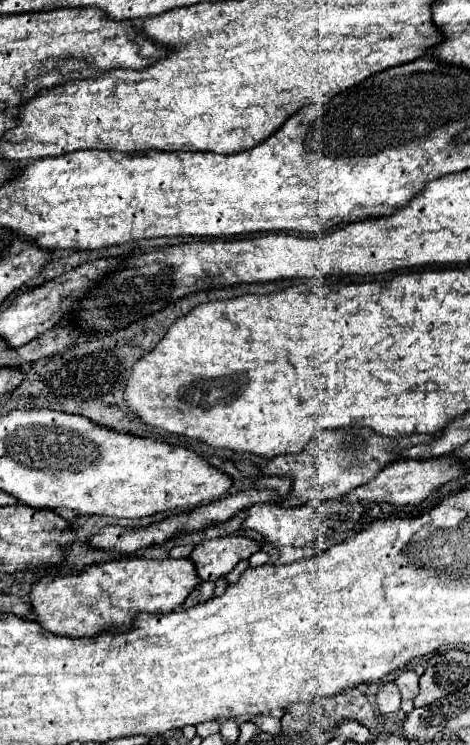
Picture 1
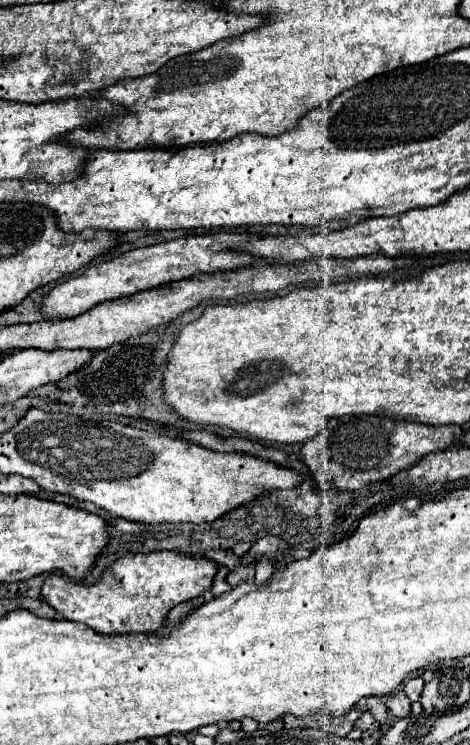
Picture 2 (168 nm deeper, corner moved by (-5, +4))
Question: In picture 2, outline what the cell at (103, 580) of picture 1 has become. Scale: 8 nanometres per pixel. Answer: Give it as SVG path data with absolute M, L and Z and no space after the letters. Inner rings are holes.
M179 552L127 554L113 564L97 584L77 584L59 574L51 574L43 584L43 598L63 620L81 622L99 634L157 632L169 610L179 602L193 600L211 590L217 564L207 558L191 558Z

